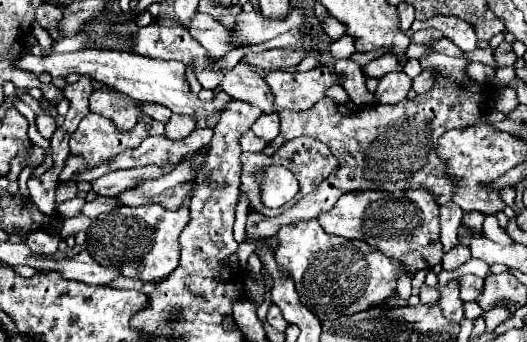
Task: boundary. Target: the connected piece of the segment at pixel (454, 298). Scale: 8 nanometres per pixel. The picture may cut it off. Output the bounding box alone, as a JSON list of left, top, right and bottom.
[438,280,464,324]

